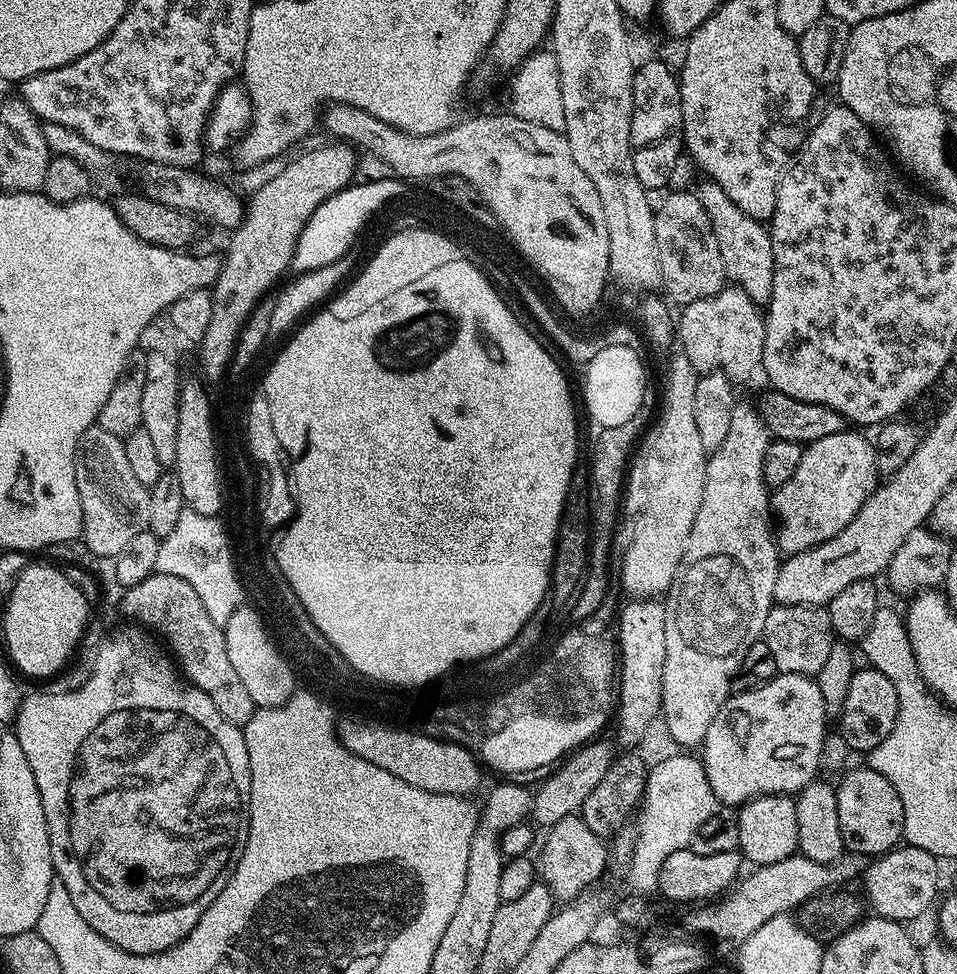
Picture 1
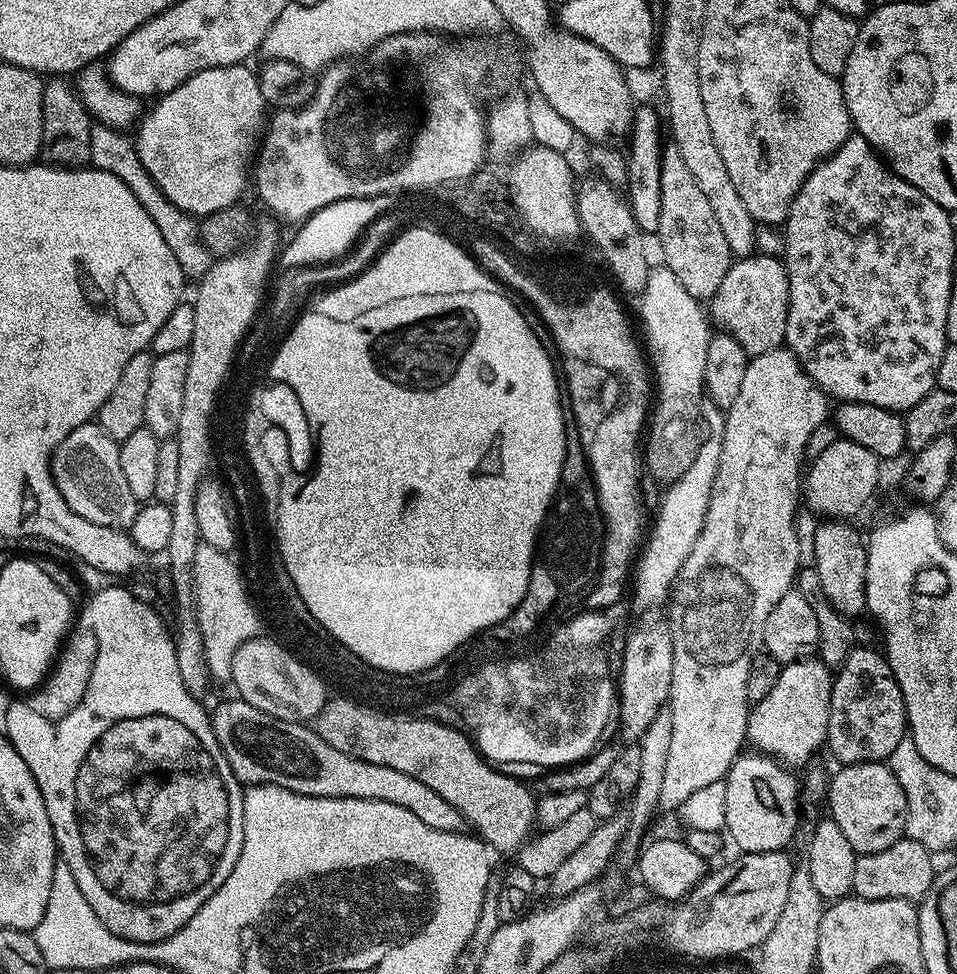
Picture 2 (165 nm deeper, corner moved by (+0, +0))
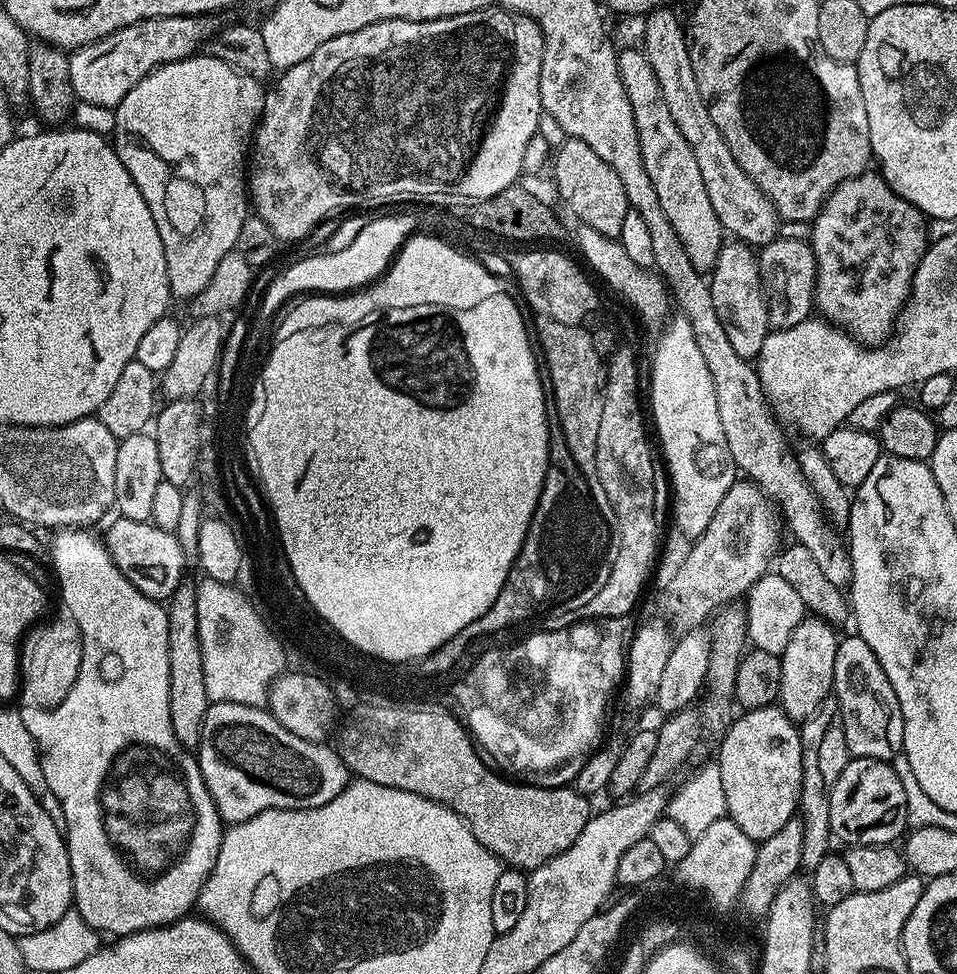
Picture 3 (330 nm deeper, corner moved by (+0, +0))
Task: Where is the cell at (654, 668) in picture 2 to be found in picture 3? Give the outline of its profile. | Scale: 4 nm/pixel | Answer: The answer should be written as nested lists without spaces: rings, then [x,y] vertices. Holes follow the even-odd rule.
[[[748,478],[737,479],[726,490],[726,498],[718,502],[710,526],[695,537],[696,545],[685,554],[664,588],[664,608],[671,627],[680,634],[690,632],[701,627],[703,620],[707,621],[717,610],[737,601],[734,599],[738,596],[743,597],[769,571],[782,544],[780,530],[777,509],[763,489]]]

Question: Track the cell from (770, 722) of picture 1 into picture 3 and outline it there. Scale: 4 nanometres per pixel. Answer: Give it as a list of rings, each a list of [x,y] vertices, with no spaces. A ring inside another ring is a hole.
[[[805,615],[803,622],[794,630],[790,643],[786,645],[782,662],[782,690],[778,701],[779,707],[791,720],[802,722],[822,706],[827,696],[833,695],[834,654],[838,643],[837,629],[816,616]]]

